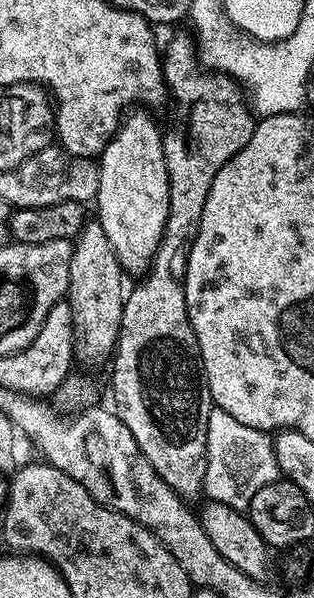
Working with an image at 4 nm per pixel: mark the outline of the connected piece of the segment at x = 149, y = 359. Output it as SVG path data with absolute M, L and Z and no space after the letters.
M189 34L186 35L178 35L175 39L168 40L166 47L164 43L164 54L162 55L162 76L166 82L169 102L171 104L174 102L174 108L170 111L170 128L165 128L162 136L164 161L168 169L168 189L170 190L170 196L168 197L168 217L166 218L164 231L160 237L160 243L154 253L154 259L151 260L150 266L146 268L141 278L135 282L139 283L135 285L134 292L132 292L131 295L129 292L129 294L125 296L122 305L122 324L120 325L120 333L118 334L118 346L114 348L114 354L112 356L114 372L110 375L110 391L114 394L113 410L120 417L120 421L124 421L124 425L128 425L128 433L132 433L132 437L136 437L136 445L140 445L140 453L144 453L148 465L152 465L152 469L174 490L179 498L185 501L191 501L191 499L196 498L197 495L201 496L203 494L203 487L205 485L206 430L208 429L208 419L212 404L203 376L200 374L198 342L194 336L194 330L190 324L188 309L186 308L185 257L190 245L190 240L194 238L194 232L198 229L200 213L204 209L204 201L208 197L208 189L212 189L212 181L216 177L216 173L220 173L222 166L232 157L236 157L236 153L240 153L240 149L244 149L244 145L248 145L248 141L252 141L252 133L256 126L256 119L252 114L251 108L244 102L243 88L235 83L229 75L211 73L203 69L200 66L195 40L191 38Z

